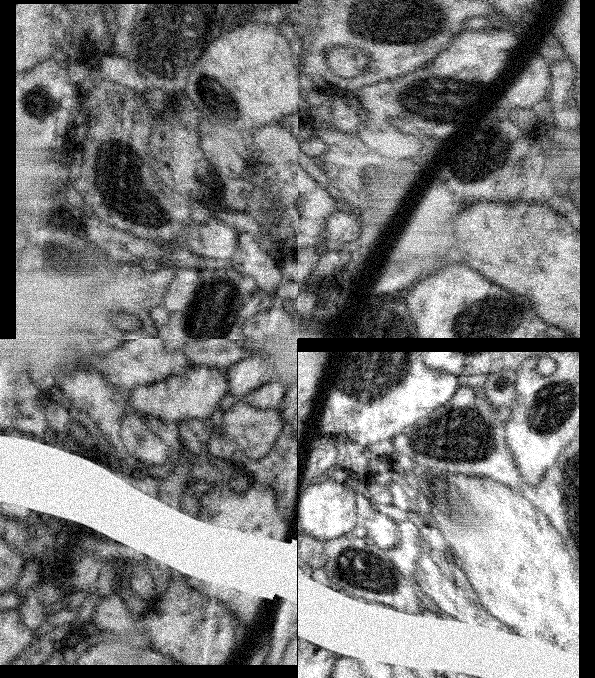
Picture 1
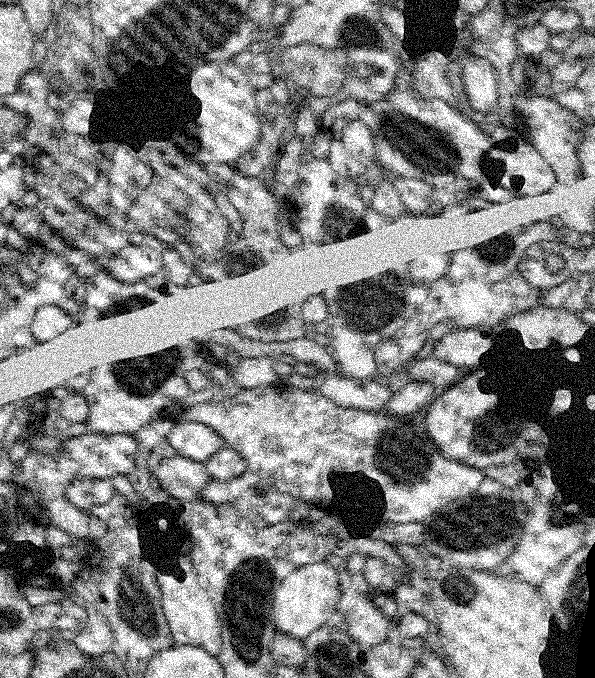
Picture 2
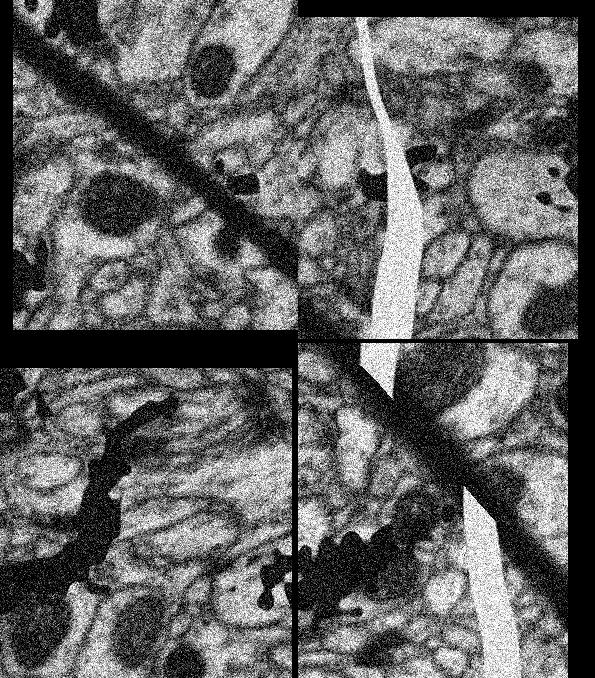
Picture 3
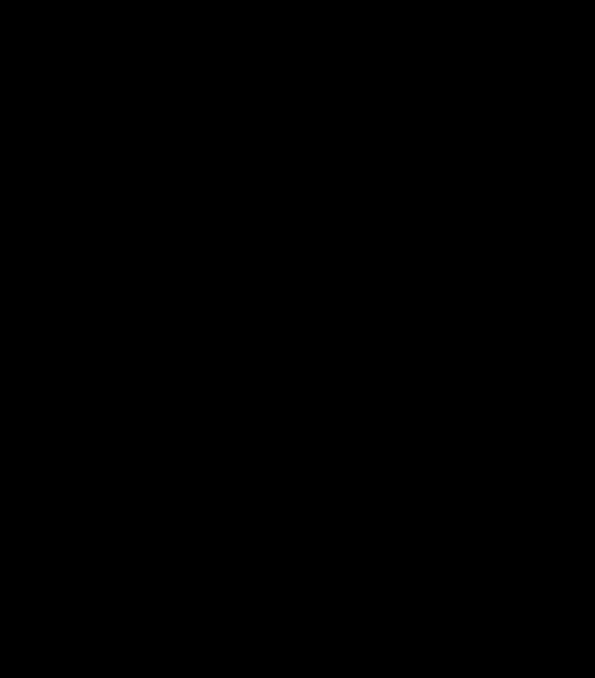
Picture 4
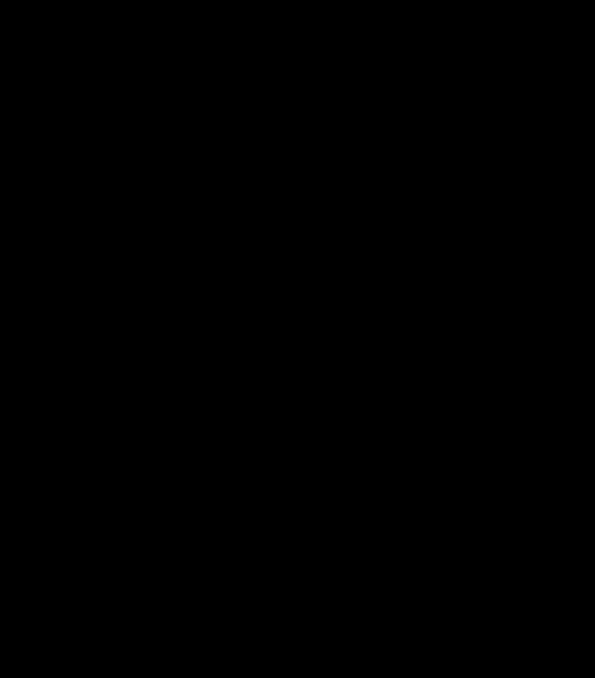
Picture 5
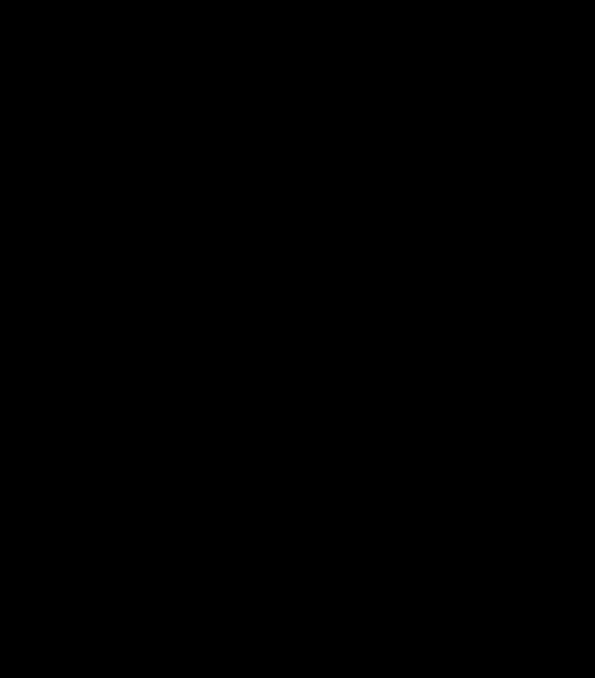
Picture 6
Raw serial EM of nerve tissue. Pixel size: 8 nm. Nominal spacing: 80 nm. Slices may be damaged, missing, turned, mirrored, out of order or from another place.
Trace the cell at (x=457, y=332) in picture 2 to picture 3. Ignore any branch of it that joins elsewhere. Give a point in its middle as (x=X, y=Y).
(x=445, y=256)

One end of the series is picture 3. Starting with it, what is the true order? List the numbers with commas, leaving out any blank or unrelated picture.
3, 1, 2

